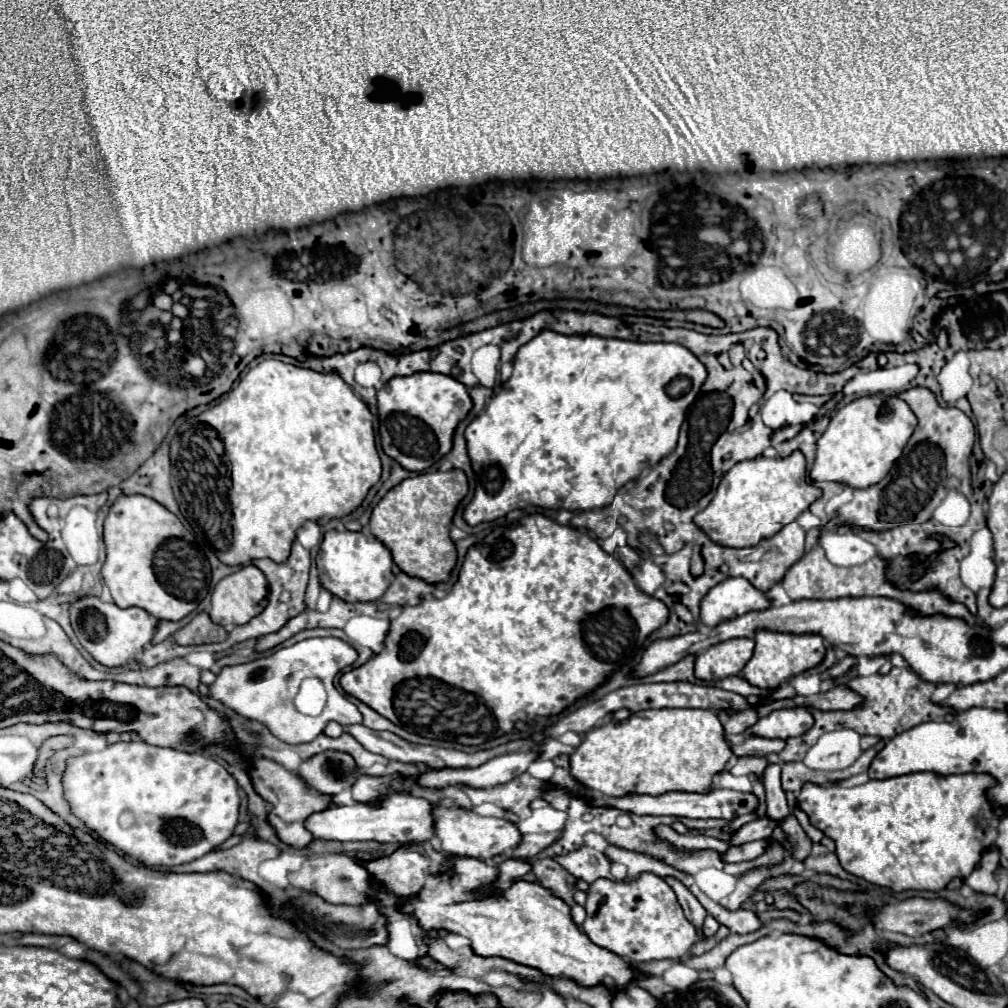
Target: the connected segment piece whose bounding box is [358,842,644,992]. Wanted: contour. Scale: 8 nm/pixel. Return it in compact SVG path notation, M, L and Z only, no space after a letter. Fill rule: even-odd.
M422 842L422 844L400 846L392 854L382 854L380 858L358 860L358 862L368 870L372 880L382 886L382 890L392 892L394 896L400 898L400 912L414 916L420 928L424 928L426 932L448 930L452 934L466 936L476 956L482 958L500 956L516 964L536 968L548 978L568 978L584 988L594 988L602 984L610 992L622 992L628 986L632 986L634 980L644 976L626 958L618 956L608 948L594 944L582 932L582 928L572 920L570 906L562 898L558 898L550 888L544 888L538 882L528 882L528 880L516 880L510 888L494 888L492 884L498 878L498 868L484 860L466 858L466 856L464 858L446 856L434 850L430 842Z

